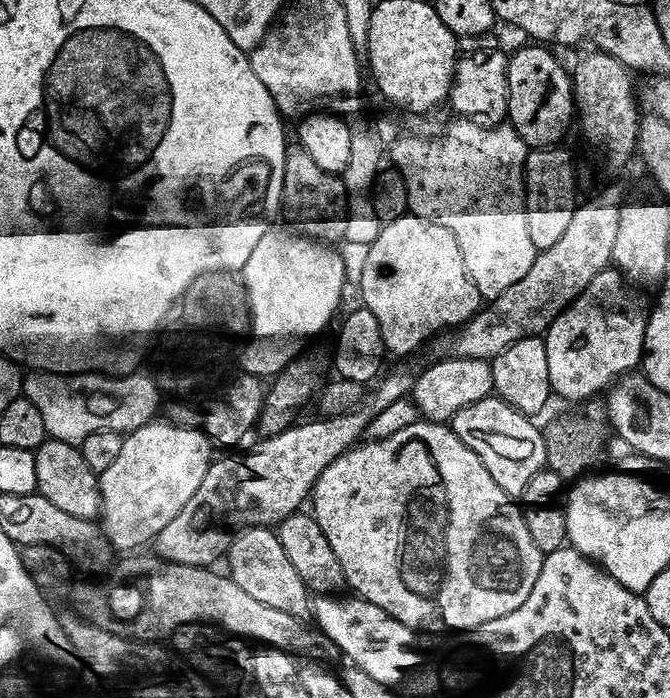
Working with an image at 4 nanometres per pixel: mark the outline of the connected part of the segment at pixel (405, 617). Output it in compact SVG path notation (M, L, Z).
M421 418L415 424L406 426L406 430L398 430L398 434L390 434L390 438L357 443L338 458L334 458L334 462L330 462L330 466L326 466L322 470L322 474L316 479L316 485L313 486L310 493L311 504L310 515L318 522L318 526L322 526L322 534L326 534L326 542L330 542L330 546L334 550L334 556L338 558L338 566L342 566L347 587L360 599L374 602L374 606L382 606L382 610L386 610L386 614L390 614L398 622L402 622L406 626L417 630L451 630L453 633L468 632L471 628L477 628L486 622L494 622L494 618L502 618L502 614L510 614L510 610L518 610L518 606L522 606L522 602L526 602L526 594L530 594L530 590L534 590L534 582L538 582L538 574L542 570L545 553L540 552L538 546L534 546L534 538L530 538L530 530L524 521L521 505L513 497L507 496L502 490L502 486L498 486L498 482L494 482L494 478L490 478L490 470L486 470L486 466L482 466L482 458L478 458L478 454L474 454L474 450L470 450L470 446L466 446L466 442L462 442L458 438L458 434L454 434L447 423L436 423L432 420Z

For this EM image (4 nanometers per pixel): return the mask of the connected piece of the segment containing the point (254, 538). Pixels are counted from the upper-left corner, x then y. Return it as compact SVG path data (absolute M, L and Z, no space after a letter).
M271 527L245 528L237 533L226 553L227 560L227 575L238 582L238 586L242 586L242 590L246 590L246 594L251 594L257 602L301 618L309 615L313 602L310 589L306 582L302 582L298 570L294 570L290 558L286 558L286 550L282 550L282 544Z

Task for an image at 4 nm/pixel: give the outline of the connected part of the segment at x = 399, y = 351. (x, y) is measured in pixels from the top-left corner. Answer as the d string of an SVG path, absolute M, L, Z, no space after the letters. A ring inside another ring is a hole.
M406 214L402 218L398 218L394 222L383 225L380 233L374 238L366 251L363 253L364 265L360 268L360 296L362 299L363 307L370 310L370 314L374 314L374 318L378 318L378 330L382 330L382 342L385 349L389 353L392 352L396 356L408 356L416 347L419 346L423 340L431 338L435 332L440 332L443 328L455 329L461 324L465 324L470 317L475 316L482 307L482 299L478 292L477 286L471 281L470 274L467 273L466 265L463 262L462 252L458 248L458 241L453 233L450 232L445 226L440 226L437 222L426 221L425 218L416 217L411 214Z

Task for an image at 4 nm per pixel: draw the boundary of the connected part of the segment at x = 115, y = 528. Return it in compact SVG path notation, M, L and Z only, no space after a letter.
M153 418L147 424L127 433L117 460L100 477L100 511L102 531L113 549L140 548L144 543L155 541L158 530L194 498L208 465L214 459L214 445L200 428L187 428L173 424L167 418Z

